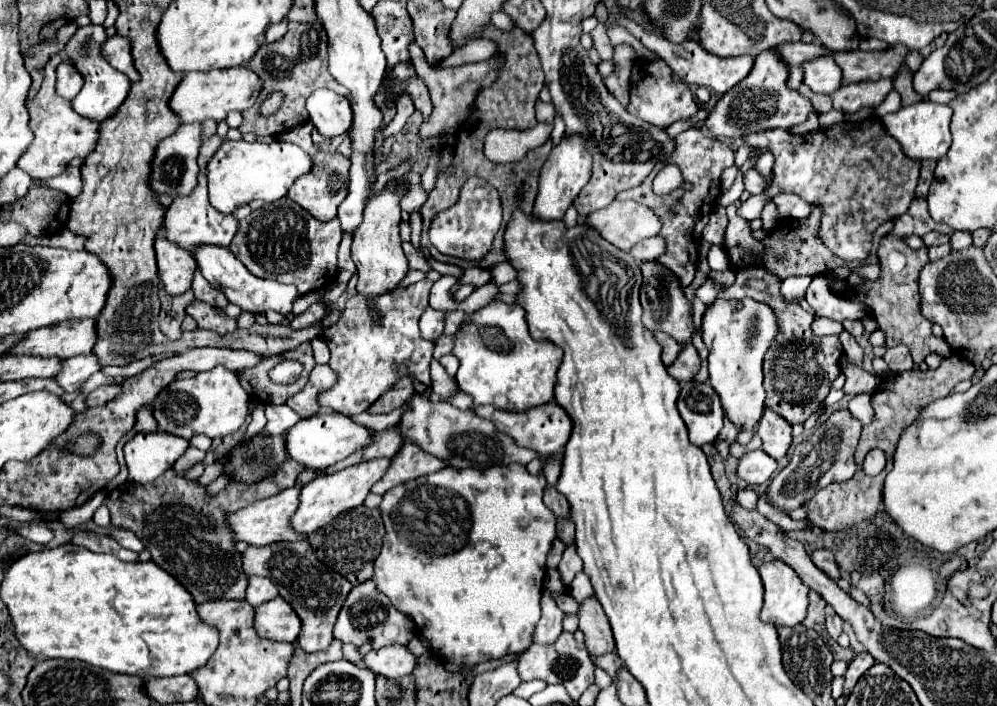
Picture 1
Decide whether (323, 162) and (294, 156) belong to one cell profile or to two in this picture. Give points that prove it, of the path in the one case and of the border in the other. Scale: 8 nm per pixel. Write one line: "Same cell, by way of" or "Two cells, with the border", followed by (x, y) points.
Two cells, with the border (278, 140), (297, 144), (310, 154), (314, 163), (310, 173), (300, 176), (292, 184), (292, 187), (288, 190), (287, 197)

